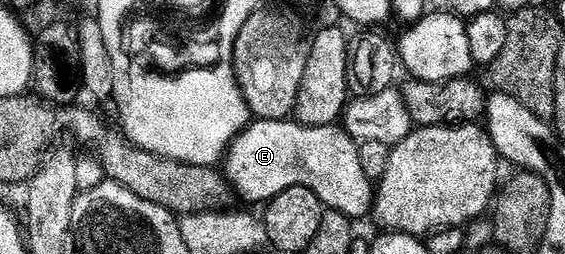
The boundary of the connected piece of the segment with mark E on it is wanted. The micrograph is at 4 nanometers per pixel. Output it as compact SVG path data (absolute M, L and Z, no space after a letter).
M257 119L231 142L222 164L222 171L235 195L252 204L265 204L280 192L300 186L313 191L327 209L340 211L351 220L359 220L358 218L364 215L367 217L373 209L374 188L371 179L363 170L362 154L357 150L357 143L343 127L336 124L312 126L293 122L295 121L287 119Z

